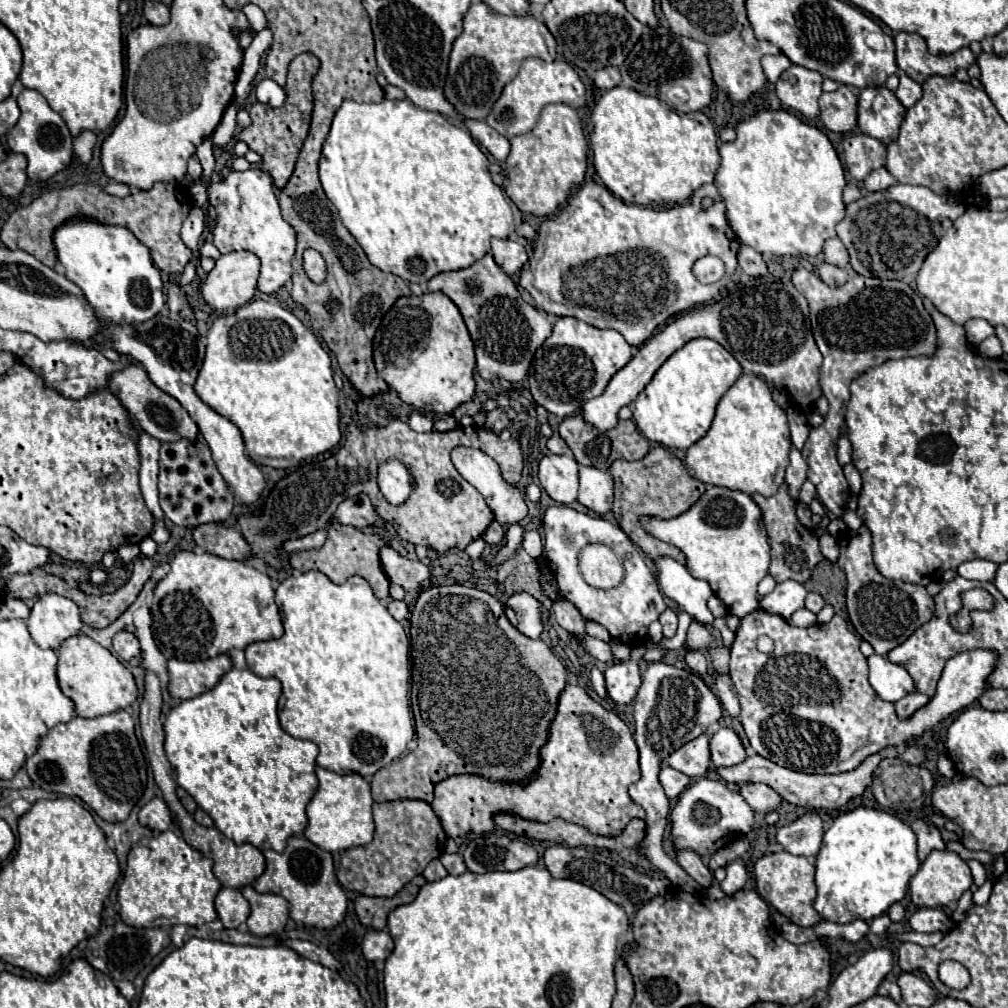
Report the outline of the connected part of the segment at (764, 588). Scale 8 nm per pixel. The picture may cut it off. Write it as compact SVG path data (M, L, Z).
M766 575L760 583L758 583L758 601L760 599L764 599L764 595L768 595L768 593L772 593L774 591L774 587L776 587L776 581L774 581L774 577L772 575Z

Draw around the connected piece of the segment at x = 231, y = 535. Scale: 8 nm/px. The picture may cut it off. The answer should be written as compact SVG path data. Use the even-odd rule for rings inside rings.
M206 523L194 529L194 541L208 553L214 553L224 559L246 561L252 557L252 549L244 543L244 535L234 527L226 527L220 523Z

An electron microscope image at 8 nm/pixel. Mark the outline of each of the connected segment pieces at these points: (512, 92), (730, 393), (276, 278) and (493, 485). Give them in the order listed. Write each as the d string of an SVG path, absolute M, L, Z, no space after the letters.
M526 59L518 71L518 75L504 87L500 99L496 101L492 113L488 115L486 123L496 129L506 139L512 139L514 135L522 135L534 129L540 111L548 103L564 103L574 109L582 107L586 103L586 87L578 73L564 61L556 59L552 63L546 63L542 59Z
M744 373L720 399L708 433L686 451L684 465L690 475L702 483L744 491L748 495L760 493L772 497L778 471L782 483L790 447L786 413L774 403L768 383L756 375Z
M262 169L248 171L232 171L226 179L212 183L202 181L208 193L210 205L216 209L216 227L212 231L214 245L220 253L236 251L252 251L260 259L260 277L258 289L262 293L276 293L284 287L284 283L292 277L292 259L296 249L296 233L282 219L280 205L274 195L272 177Z
M456 447L452 451L452 461L454 461L456 469L460 471L460 475L482 493L482 497L484 497L486 505L492 509L496 521L500 521L502 525L512 525L512 523L520 523L528 515L528 507L524 503L524 495L520 493L520 489L516 485L510 485L500 475L498 463L492 457L488 457L484 451L472 449L472 447Z

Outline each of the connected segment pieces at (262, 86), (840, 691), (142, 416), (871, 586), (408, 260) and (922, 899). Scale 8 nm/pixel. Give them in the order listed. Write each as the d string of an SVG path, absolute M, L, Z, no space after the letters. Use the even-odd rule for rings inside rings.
M268 77L260 79L260 81L256 83L254 91L256 91L256 99L258 99L260 103L270 105L270 107L280 107L280 105L286 101L284 89L282 89L278 83L274 83L272 79L268 79Z
M756 609L752 615L742 617L740 627L736 631L736 639L732 643L730 653L730 679L740 697L742 727L748 735L752 749L758 755L794 771L842 773L856 769L868 755L878 753L882 747L902 745L914 737L924 735L926 731L932 731L934 725L938 725L942 719L972 705L984 693L988 677L994 671L996 663L998 653L988 649L964 651L960 655L954 655L946 663L942 679L938 681L938 691L930 699L930 703L916 711L910 719L900 721L896 717L894 703L880 701L872 691L868 683L868 663L866 657L860 653L860 639L848 629L842 617L834 615L830 623L802 629L790 625L786 619L778 615ZM760 635L768 635L774 641L776 649L772 655L764 655L756 649L756 639Z
M130 363L122 371L114 371L108 377L110 391L122 401L130 415L140 423L140 427L158 441L178 441L178 439L196 439L198 425L192 421L188 411L168 393L160 391L150 379L140 363Z
M868 527L856 531L848 529L838 539L840 559L838 565L846 573L846 609L856 633L868 641L878 655L886 655L890 649L904 643L918 627L928 623L934 615L934 599L922 585L904 581L890 581L878 573L872 563L872 533Z
M384 99L380 103L344 101L336 111L322 149L320 181L368 261L382 271L424 287L438 273L458 271L470 267L486 253L492 255L492 239L520 243L515 229L523 214L513 202L508 203L506 193L492 181L488 165L486 155L470 133L448 123L440 113L424 111L408 99Z
M932 851L920 865L920 871L910 879L910 899L916 907L946 907L958 901L966 889L972 887L972 873L968 863L954 851Z

